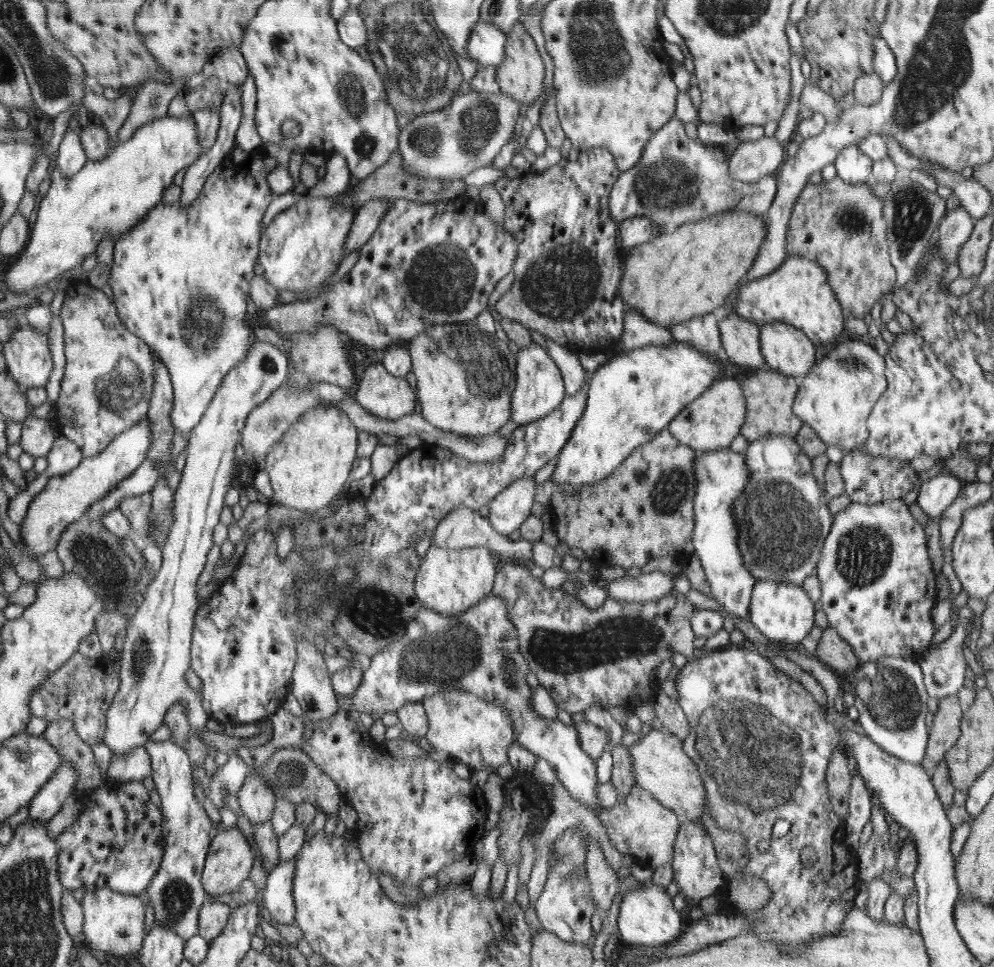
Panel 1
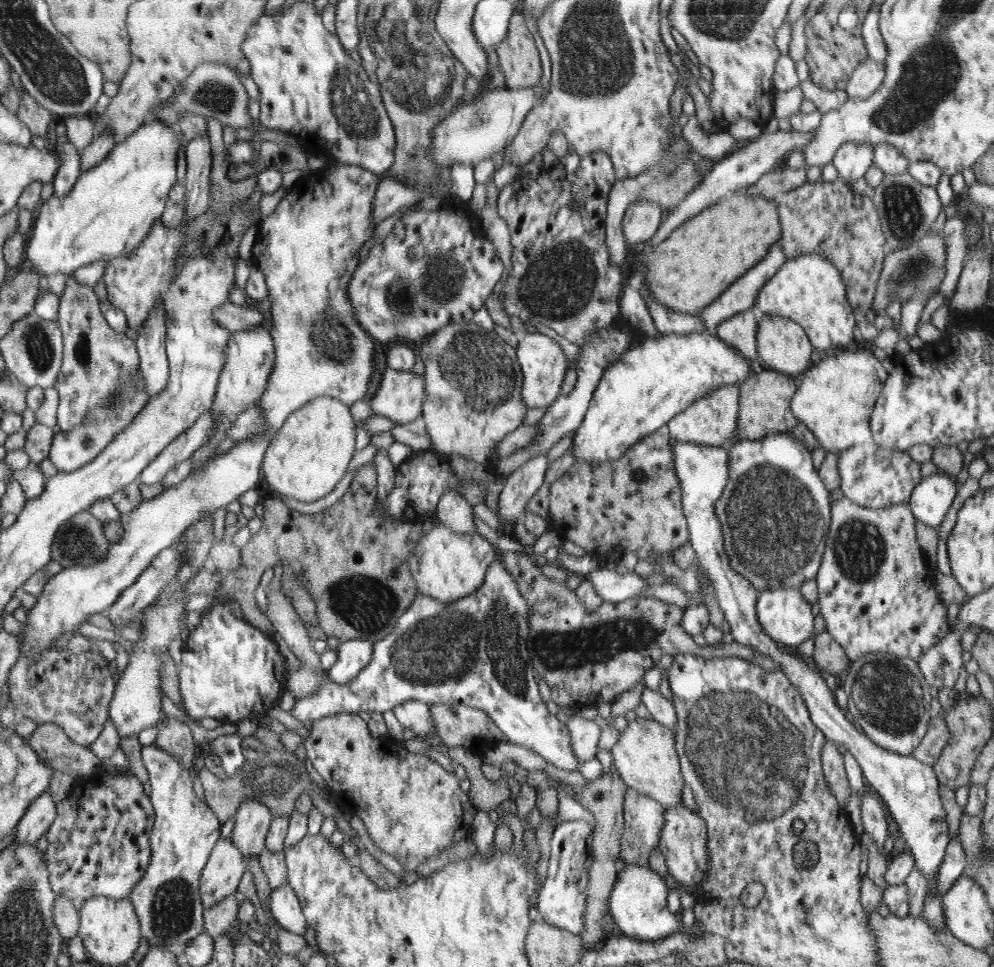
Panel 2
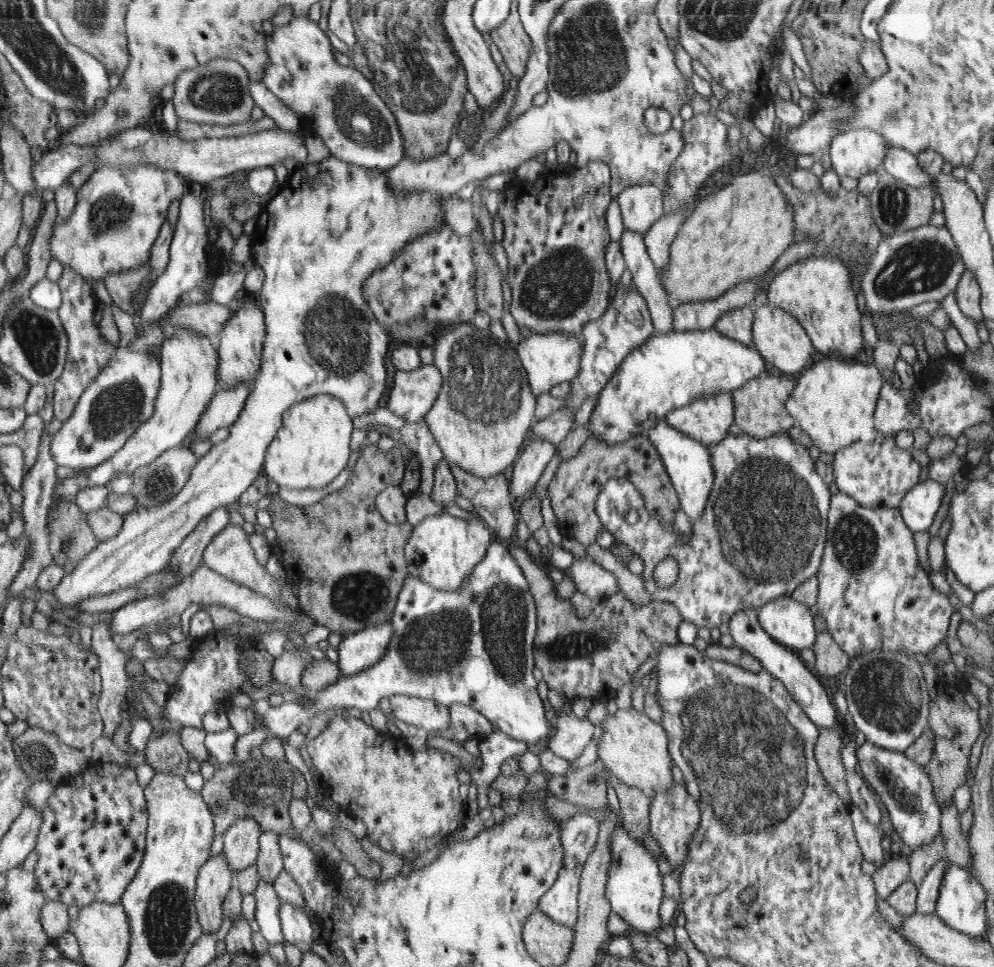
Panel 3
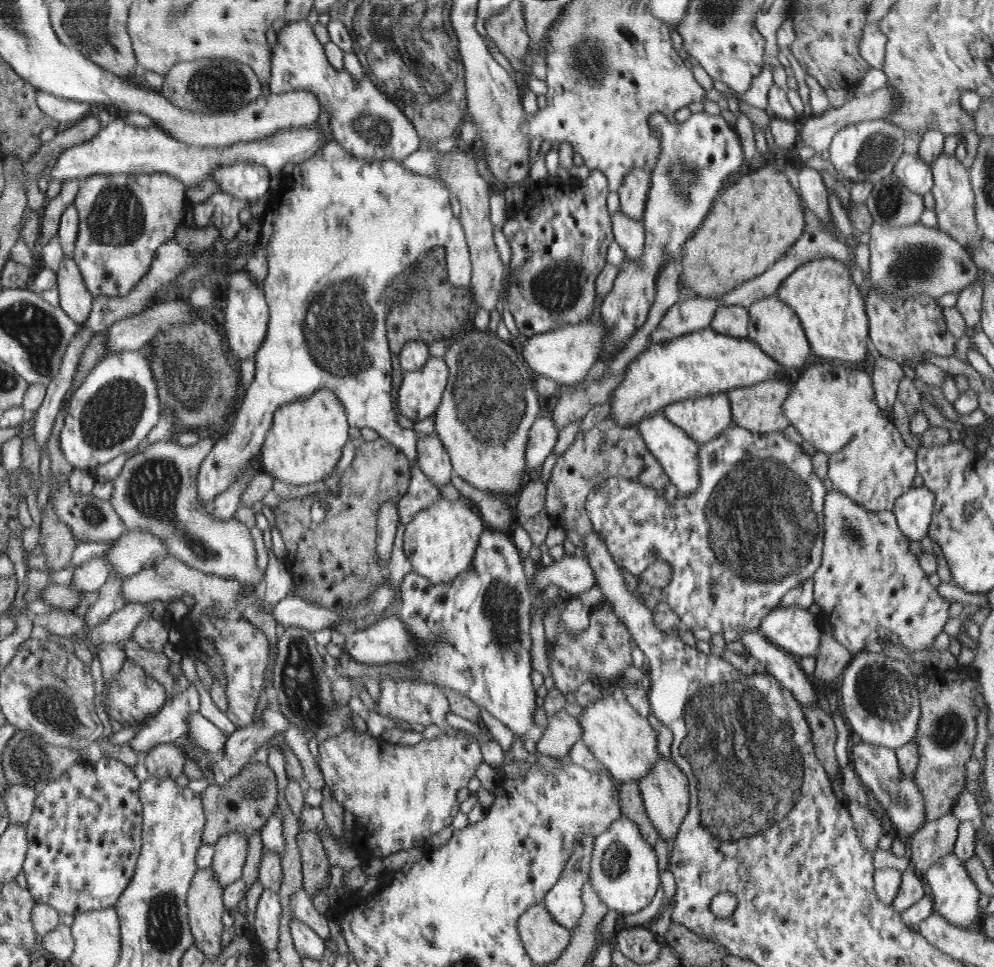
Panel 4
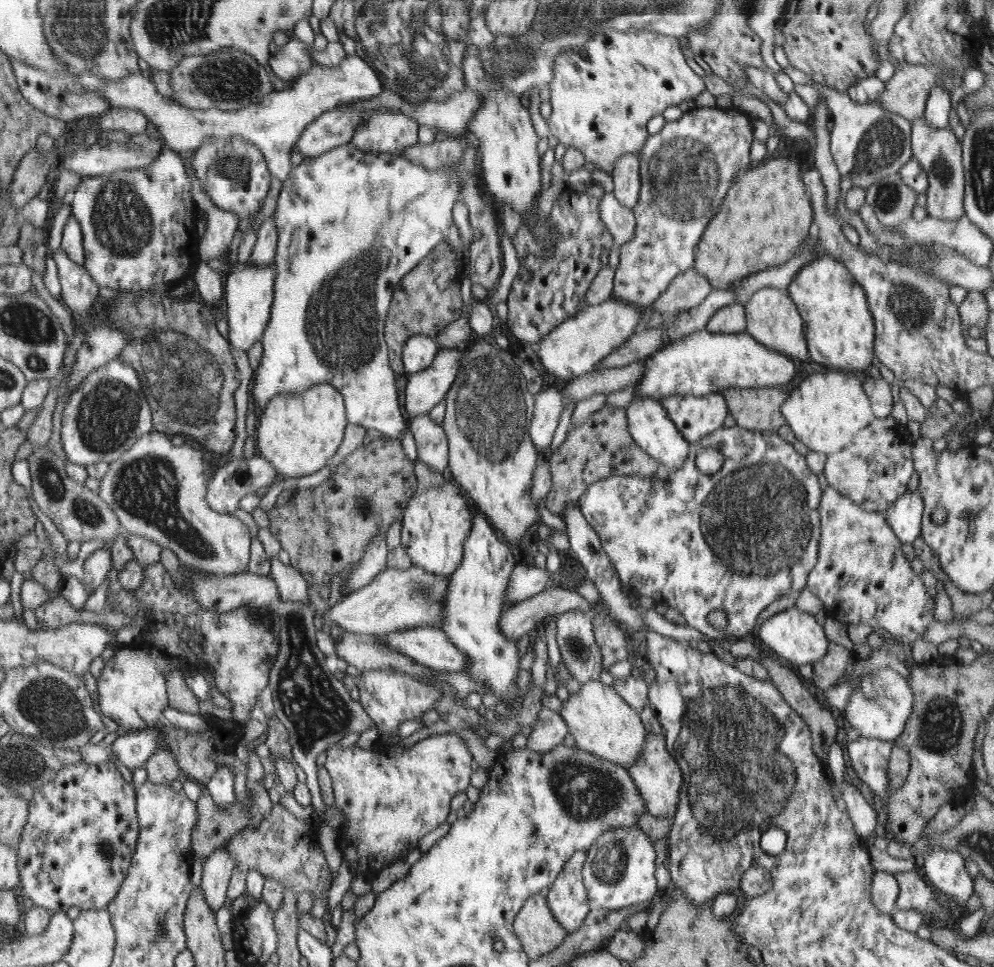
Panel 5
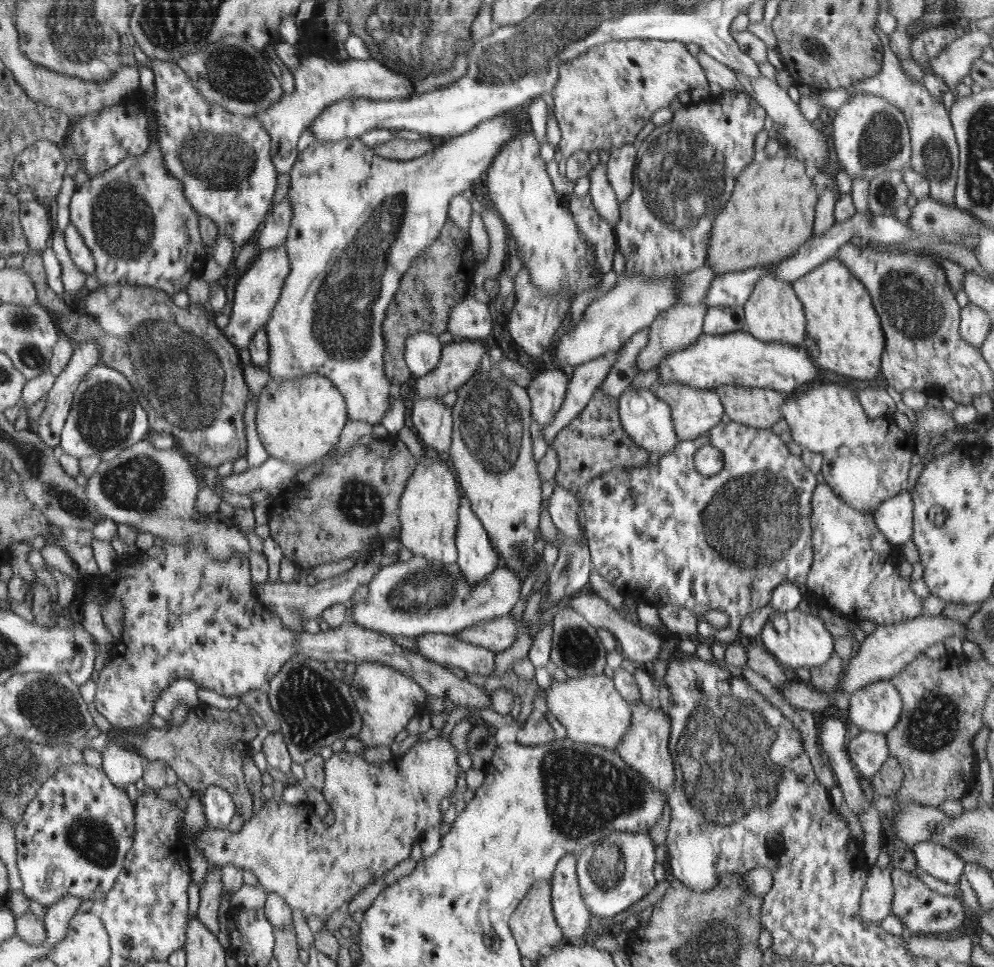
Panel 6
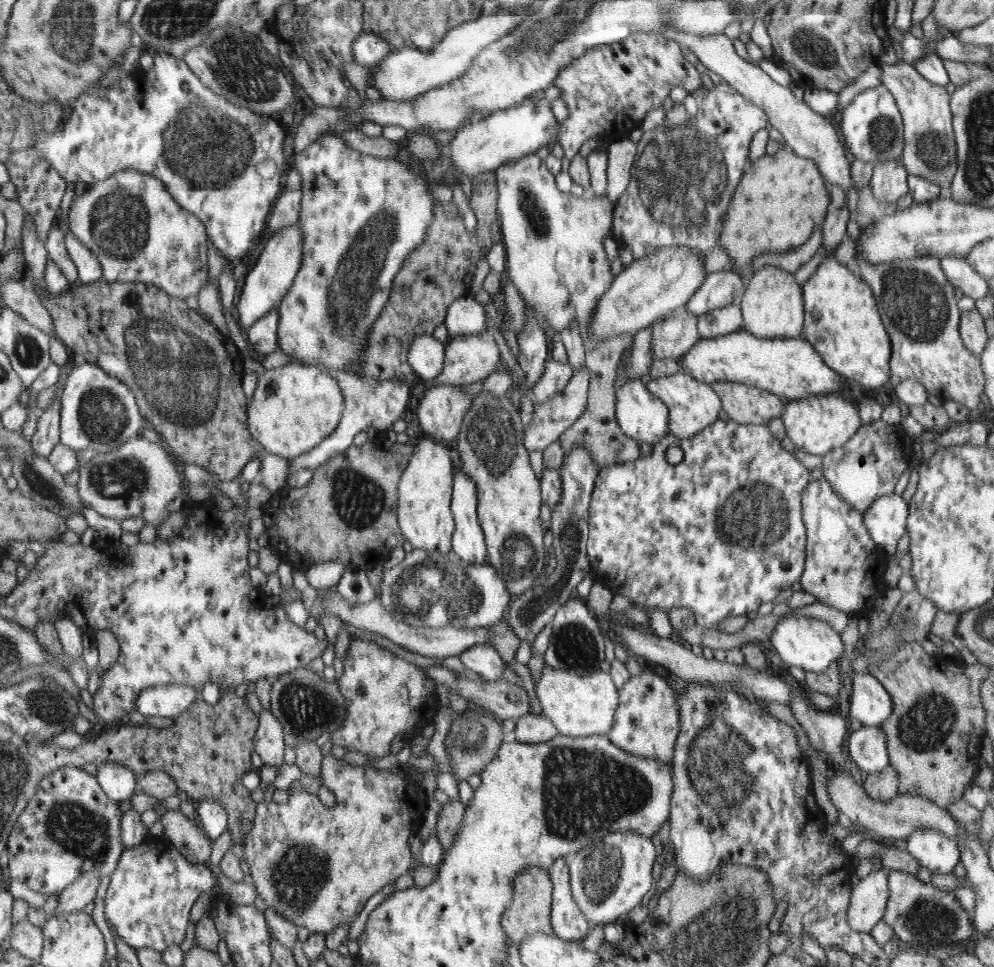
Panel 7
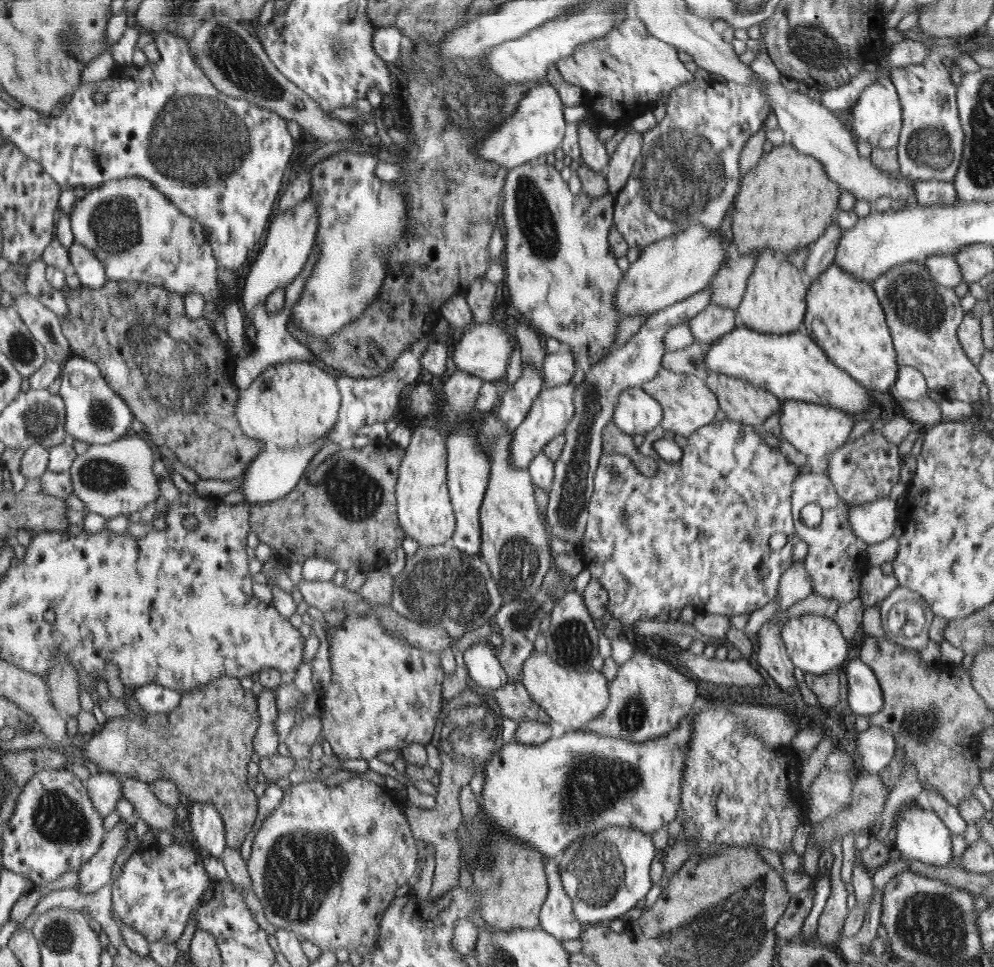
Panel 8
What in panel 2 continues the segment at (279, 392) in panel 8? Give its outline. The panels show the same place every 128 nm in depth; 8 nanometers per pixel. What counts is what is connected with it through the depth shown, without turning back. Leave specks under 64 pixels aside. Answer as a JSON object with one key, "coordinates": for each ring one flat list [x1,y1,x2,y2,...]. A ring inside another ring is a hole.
{"coordinates":[[320,396,287,416,263,458,264,479,271,493,310,503,324,498,336,488,356,452,355,420,350,411,351,407,343,401]]}

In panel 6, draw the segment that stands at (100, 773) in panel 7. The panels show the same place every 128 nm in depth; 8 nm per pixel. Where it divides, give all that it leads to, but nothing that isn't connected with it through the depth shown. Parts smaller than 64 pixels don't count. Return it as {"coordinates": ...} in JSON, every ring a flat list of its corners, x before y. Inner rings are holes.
{"coordinates":[[110,741,101,755,101,766,116,786,125,787,143,778,146,760,134,747]]}

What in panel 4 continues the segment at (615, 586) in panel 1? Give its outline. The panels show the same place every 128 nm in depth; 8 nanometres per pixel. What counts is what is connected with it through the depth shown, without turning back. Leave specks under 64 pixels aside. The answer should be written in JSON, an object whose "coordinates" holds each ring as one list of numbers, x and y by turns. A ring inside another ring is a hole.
{"coordinates":[[581,553,562,557,550,566,539,564,534,577,536,587,544,592,548,586,558,586,568,597,577,597,597,584,591,564]]}

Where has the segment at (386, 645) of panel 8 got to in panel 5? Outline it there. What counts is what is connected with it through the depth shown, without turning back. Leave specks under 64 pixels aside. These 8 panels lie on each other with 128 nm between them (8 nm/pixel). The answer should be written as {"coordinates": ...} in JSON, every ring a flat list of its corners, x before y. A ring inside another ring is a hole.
{"coordinates":[[372,670,358,673,360,700,359,703,375,722,380,733,388,733,400,726,404,720,421,718,424,712,434,709,434,702,442,698,444,692,440,688,416,680,402,672,392,673,388,670]]}

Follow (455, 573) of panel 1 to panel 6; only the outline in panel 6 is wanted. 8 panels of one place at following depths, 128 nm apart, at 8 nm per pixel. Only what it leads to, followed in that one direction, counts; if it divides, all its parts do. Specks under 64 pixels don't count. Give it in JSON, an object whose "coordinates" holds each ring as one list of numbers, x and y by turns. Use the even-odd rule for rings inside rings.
{"coordinates":[[428,453,420,458,420,464,416,465,413,476,408,480,407,489,399,500,399,522,402,526,400,542,401,546,408,548,413,555,424,556,428,560,436,560,436,562,444,564,454,564,457,562,459,554,455,539,459,525,458,507,460,507,461,492,458,492,454,474,444,464,445,458,444,455]]}

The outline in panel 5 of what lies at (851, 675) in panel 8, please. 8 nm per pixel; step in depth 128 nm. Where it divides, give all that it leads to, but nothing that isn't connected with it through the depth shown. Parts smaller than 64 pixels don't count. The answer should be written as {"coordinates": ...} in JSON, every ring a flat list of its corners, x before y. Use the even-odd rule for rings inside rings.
{"coordinates":[[880,667,864,675,851,690,845,707,845,717,860,737,894,742,904,733,912,707,913,694,907,677,893,668]]}

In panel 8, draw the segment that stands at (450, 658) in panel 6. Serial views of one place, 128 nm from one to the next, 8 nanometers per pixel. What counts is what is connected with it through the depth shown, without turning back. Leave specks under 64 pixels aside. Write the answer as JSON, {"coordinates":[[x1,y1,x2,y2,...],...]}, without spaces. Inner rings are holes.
{"coordinates":[[486,642,474,643,467,647,463,652,463,659,469,672,469,678,482,689,493,691,503,687,503,684,509,680,493,647]]}

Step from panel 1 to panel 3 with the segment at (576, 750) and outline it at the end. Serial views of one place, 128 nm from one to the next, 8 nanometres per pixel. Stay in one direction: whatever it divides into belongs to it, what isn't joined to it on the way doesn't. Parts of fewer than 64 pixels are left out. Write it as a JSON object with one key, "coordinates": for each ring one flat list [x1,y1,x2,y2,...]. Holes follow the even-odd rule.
{"coordinates":[[500,540,488,547,487,554,469,575,468,581,456,592,444,592,409,575,399,593,399,603,391,618,392,636,384,656,371,667,353,674,340,676,336,682,325,686,304,701,286,699,279,706,270,707,260,718,256,730,237,736,235,757,228,765,250,759,252,748,261,748,268,738,284,739,296,730,305,728,315,714,329,708,358,708,361,711,378,709,382,698,391,695,408,695,439,701,440,704,464,704,483,714,498,730,510,739,536,745,550,743,554,730,544,716,534,680,534,634,536,634,536,608,522,569,516,564,508,544]]}

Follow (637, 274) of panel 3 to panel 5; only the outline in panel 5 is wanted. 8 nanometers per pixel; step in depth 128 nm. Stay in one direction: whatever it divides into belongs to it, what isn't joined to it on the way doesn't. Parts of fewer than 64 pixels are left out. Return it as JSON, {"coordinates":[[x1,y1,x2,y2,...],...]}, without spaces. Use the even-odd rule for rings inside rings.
{"coordinates":[[605,192,599,204,599,215,612,236,615,236,618,247,632,240,636,228,633,211,624,206,613,193]]}

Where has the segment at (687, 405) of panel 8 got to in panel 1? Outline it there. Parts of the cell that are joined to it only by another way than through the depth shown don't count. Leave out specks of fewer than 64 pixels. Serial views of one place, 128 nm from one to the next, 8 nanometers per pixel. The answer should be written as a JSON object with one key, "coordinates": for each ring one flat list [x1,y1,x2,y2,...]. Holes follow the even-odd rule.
{"coordinates":[[718,379,694,402,684,407,672,419,668,430,676,440,698,451,716,451,729,448,732,440,741,434,746,414,746,397,734,379]]}

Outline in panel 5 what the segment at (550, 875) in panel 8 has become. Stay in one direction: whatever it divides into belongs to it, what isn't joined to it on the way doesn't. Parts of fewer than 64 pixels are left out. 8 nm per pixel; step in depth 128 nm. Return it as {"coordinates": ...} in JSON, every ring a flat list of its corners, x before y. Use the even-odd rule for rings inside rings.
{"coordinates":[[575,852,567,860,559,878,545,891,555,919,568,934,579,931,588,915,587,887,583,883,583,867,588,857,588,852]]}

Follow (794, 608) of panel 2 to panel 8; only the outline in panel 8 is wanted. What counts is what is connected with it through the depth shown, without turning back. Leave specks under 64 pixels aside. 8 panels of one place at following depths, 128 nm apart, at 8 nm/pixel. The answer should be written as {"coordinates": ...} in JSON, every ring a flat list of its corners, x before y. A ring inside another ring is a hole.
{"coordinates":[[804,614,791,618,782,627,781,637,793,665,804,673,823,675,828,671,838,670,840,665,848,661,848,644,832,617]]}

